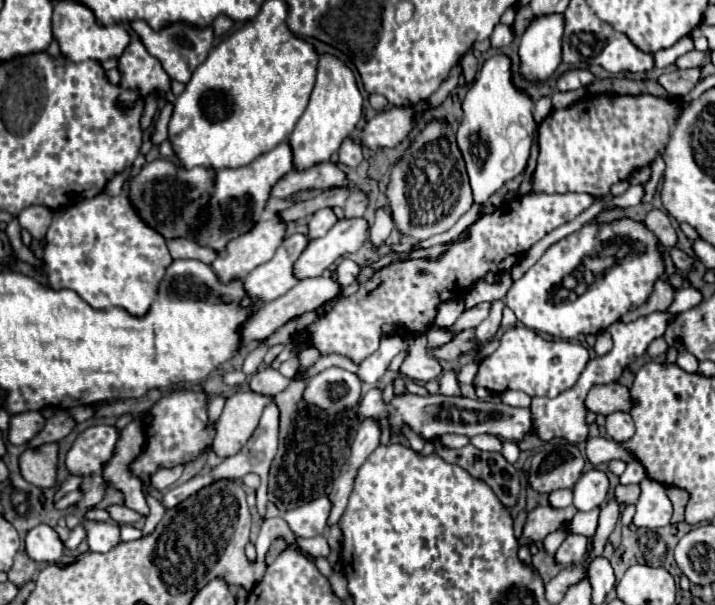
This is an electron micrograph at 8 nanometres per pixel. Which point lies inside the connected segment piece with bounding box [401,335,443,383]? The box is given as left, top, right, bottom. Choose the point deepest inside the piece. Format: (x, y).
(417, 366)

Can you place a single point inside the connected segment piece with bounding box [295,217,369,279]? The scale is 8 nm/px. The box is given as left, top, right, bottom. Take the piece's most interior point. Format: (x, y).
(347, 235)

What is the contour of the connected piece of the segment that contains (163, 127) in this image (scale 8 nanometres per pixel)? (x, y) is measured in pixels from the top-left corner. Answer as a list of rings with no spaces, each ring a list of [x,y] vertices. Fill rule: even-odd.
[[[167,102],[161,109],[157,121],[155,121],[155,133],[153,133],[153,143],[159,145],[163,139],[168,138],[168,123],[173,112],[174,105]]]

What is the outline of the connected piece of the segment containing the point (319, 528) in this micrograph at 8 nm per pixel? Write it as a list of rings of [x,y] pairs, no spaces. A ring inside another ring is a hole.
[[[327,495],[309,501],[307,505],[301,505],[299,509],[291,509],[283,515],[283,519],[289,523],[291,531],[301,537],[315,537],[323,535],[327,531],[327,519],[333,503]]]

